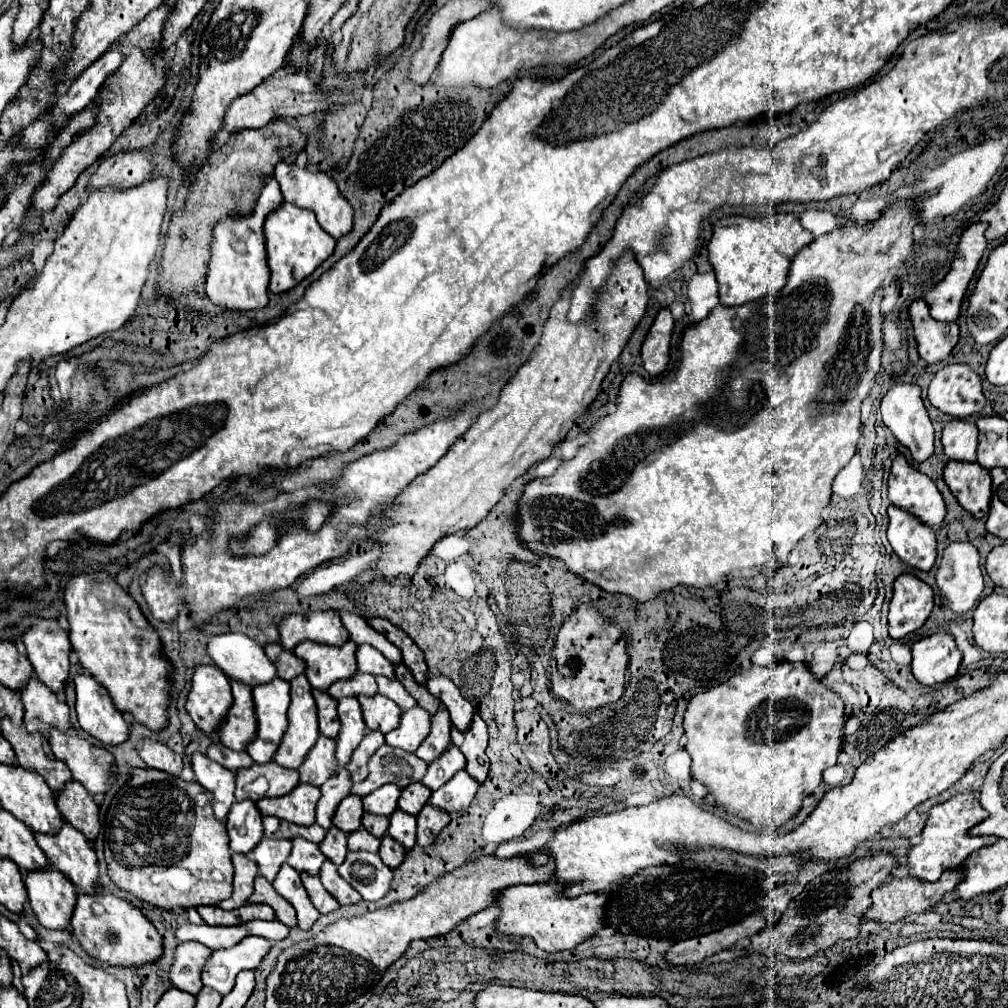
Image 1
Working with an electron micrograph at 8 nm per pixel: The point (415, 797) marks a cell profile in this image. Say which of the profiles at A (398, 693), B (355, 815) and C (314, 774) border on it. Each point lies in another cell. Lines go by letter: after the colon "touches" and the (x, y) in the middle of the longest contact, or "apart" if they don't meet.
A: apart
B: apart
C: apart

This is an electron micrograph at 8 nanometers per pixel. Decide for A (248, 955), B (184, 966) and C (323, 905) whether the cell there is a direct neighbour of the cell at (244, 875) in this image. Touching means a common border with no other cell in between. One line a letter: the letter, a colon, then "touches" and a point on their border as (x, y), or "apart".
A: apart
B: apart
C: apart

